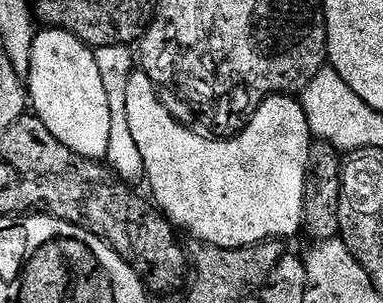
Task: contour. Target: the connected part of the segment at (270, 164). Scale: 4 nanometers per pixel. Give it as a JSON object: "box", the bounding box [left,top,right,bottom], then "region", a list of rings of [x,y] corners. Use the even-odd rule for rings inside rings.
{"box":[125,72,313,250],"region":[[[142,72],[132,73],[129,80],[129,88],[125,88],[125,116],[129,120],[129,132],[133,134],[133,144],[137,144],[137,152],[141,154],[143,161],[143,172],[145,182],[151,185],[150,197],[154,205],[176,227],[184,226],[195,238],[200,238],[200,243],[208,246],[215,246],[218,250],[239,250],[243,246],[256,246],[259,242],[269,242],[272,240],[288,240],[303,229],[303,197],[305,196],[305,180],[307,179],[307,161],[309,160],[309,148],[313,141],[313,135],[307,117],[303,111],[303,103],[298,97],[286,94],[272,94],[264,102],[258,103],[250,115],[247,127],[240,132],[236,138],[231,138],[228,142],[210,142],[207,138],[202,138],[199,134],[190,134],[187,130],[182,130],[173,119],[167,115],[167,110],[155,99],[157,87],[151,78]]]}

